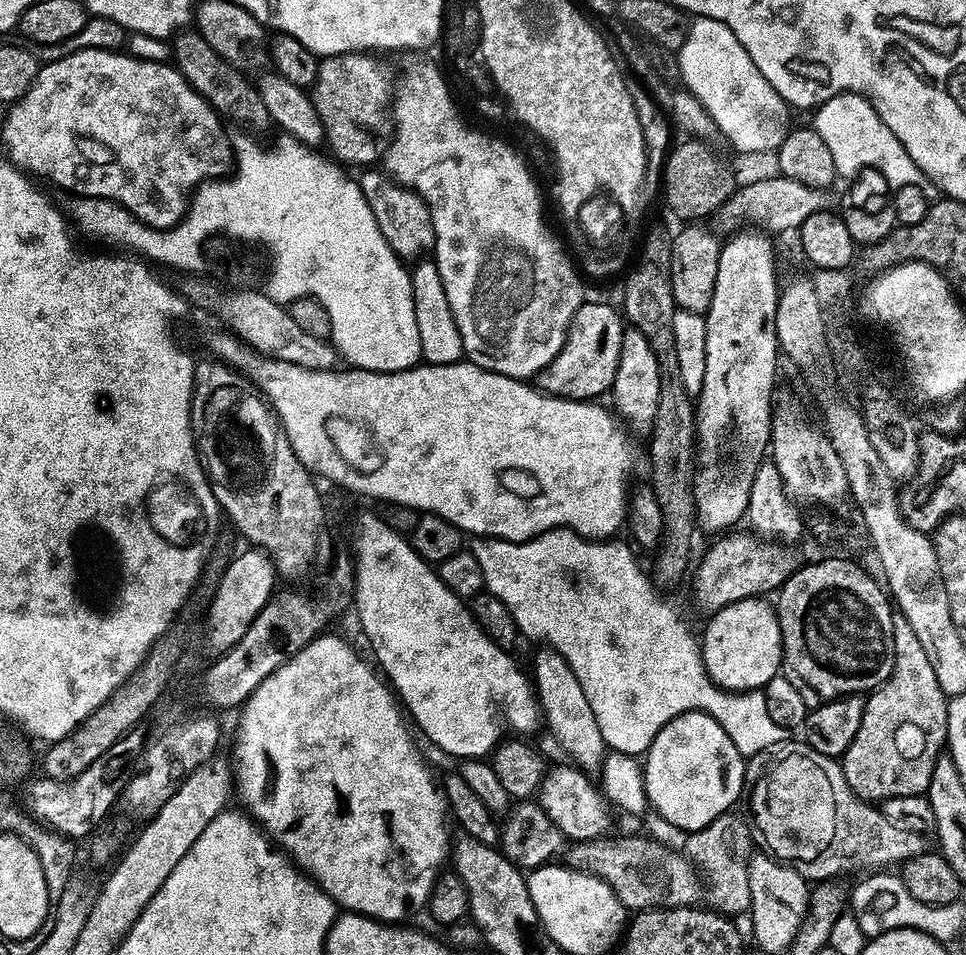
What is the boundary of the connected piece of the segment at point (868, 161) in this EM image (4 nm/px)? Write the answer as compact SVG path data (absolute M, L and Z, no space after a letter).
M849 94L834 98L830 103L821 106L815 116L814 130L820 135L822 142L826 142L826 146L830 146L830 154L834 154L837 177L855 178L868 168L873 168L884 176L893 189L918 186L924 189L929 202L937 199L936 185L929 181L926 174L922 174L922 170L918 170L914 158L910 158L910 154L906 154L902 142L898 142L898 138L894 138L894 134L890 134L890 126L886 126L886 122L882 122L882 118L865 96Z

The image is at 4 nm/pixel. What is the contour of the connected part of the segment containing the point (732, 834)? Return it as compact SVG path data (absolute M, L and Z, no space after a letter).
M727 814L718 817L713 824L706 826L701 832L693 832L687 837L688 848L686 855L693 864L696 865L696 871L700 873L703 883L706 885L706 900L709 900L711 907L721 916L727 918L737 918L751 909L751 892L750 892L750 874L748 873L748 863L750 851L748 852L748 839L754 836L753 829L749 821L744 820L737 814Z

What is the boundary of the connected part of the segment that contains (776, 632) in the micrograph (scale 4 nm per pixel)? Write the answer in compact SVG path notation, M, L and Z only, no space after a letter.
M753 598L750 600L743 600L737 604L732 604L728 608L724 608L721 612L715 613L711 617L712 620L708 624L708 629L704 632L704 638L702 637L702 649L705 660L706 670L708 671L709 678L720 688L730 693L750 693L757 690L764 690L769 682L776 676L781 675L782 665L784 662L784 639L782 638L782 630L780 629L780 618L775 607L772 608L767 604L767 599Z

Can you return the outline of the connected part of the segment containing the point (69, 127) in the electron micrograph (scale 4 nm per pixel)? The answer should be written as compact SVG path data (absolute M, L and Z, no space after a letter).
M84 50L72 52L63 56L58 62L45 64L40 69L36 84L20 101L11 105L8 121L4 124L4 144L8 147L7 159L16 165L21 172L27 173L32 178L41 176L60 188L65 188L71 195L81 199L93 199L105 203L114 203L123 208L141 223L156 231L174 229L187 216L191 205L191 198L196 189L205 183L225 179L235 165L235 151L229 136L223 128L222 118L219 113L202 99L192 89L190 82L186 82L180 69L171 63L159 64L156 60L139 60L136 56L128 56L126 52L112 52L102 50Z

